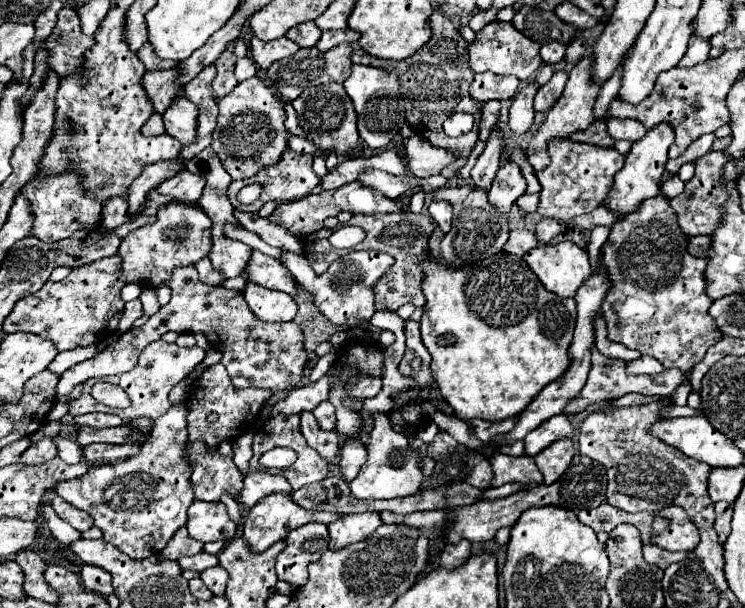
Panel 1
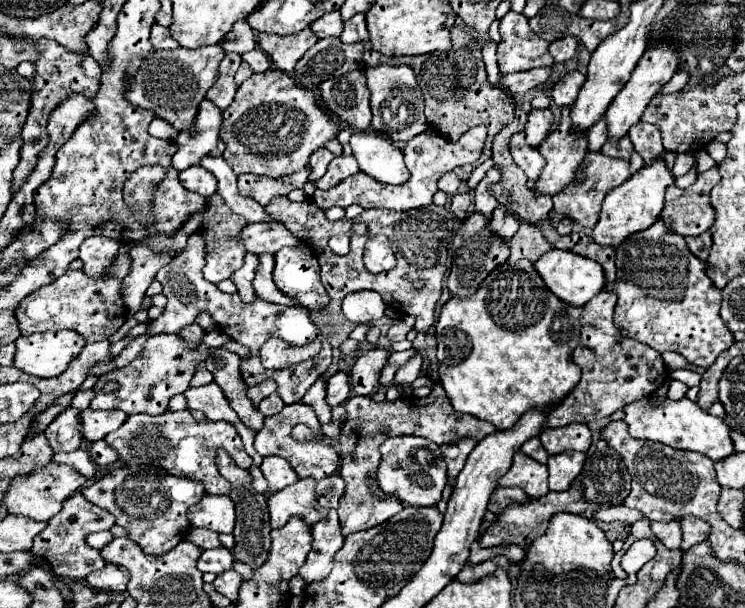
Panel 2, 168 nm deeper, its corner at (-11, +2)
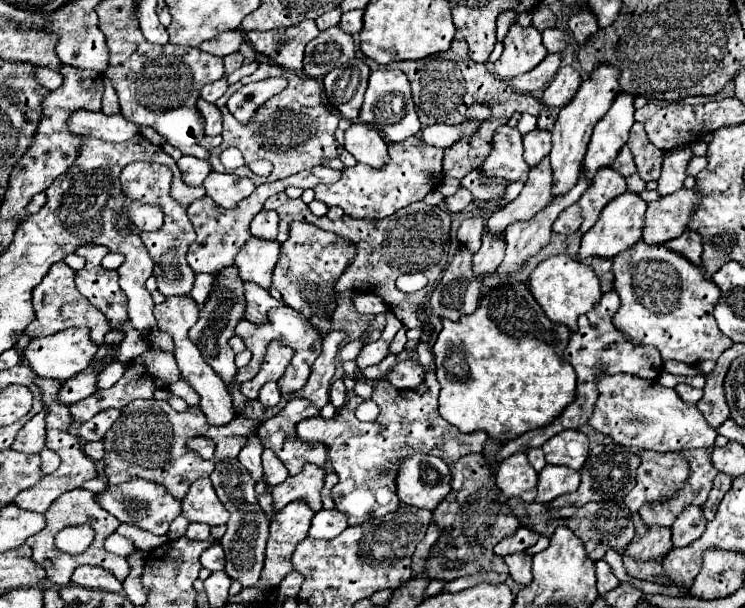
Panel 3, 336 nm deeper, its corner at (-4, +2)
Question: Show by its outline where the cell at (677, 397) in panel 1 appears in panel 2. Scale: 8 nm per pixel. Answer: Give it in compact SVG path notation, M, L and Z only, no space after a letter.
M678 369L678 371L670 371L670 377L682 381L684 385L688 387L698 387L700 383L700 375L696 371L684 371L684 369Z

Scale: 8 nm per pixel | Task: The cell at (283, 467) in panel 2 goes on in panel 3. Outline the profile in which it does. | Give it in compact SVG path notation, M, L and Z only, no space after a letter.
M265 449L263 451L263 467L265 467L265 481L267 485L275 487L279 485L281 481L285 481L285 477L289 475L285 471L285 465L281 463L281 459L271 451L271 449Z

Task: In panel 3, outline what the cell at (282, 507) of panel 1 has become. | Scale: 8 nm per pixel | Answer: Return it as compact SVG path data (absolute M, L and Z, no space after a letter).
M307 463L303 471L295 477L287 477L283 483L273 487L273 505L275 509L283 509L287 503L295 499L303 499L311 505L311 509L321 511L321 489L325 485L325 469L313 463Z

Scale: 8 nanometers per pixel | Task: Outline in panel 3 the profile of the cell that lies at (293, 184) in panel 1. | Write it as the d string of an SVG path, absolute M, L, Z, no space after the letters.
M211 171L207 175L203 187L207 189L207 197L211 197L221 207L235 207L241 199L249 197L255 191L251 179L217 171Z

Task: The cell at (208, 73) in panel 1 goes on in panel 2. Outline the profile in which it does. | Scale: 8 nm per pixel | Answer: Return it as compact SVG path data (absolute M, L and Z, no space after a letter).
M226 53L226 57L222 59L222 63L220 63L220 71L218 71L218 79L216 79L216 83L208 89L208 93L206 93L206 97L218 107L218 109L226 109L230 103L232 103L232 99L234 99L234 93L236 93L236 83L234 83L234 73L236 73L236 69L238 69L238 65L240 65L240 55L236 55L236 53Z

